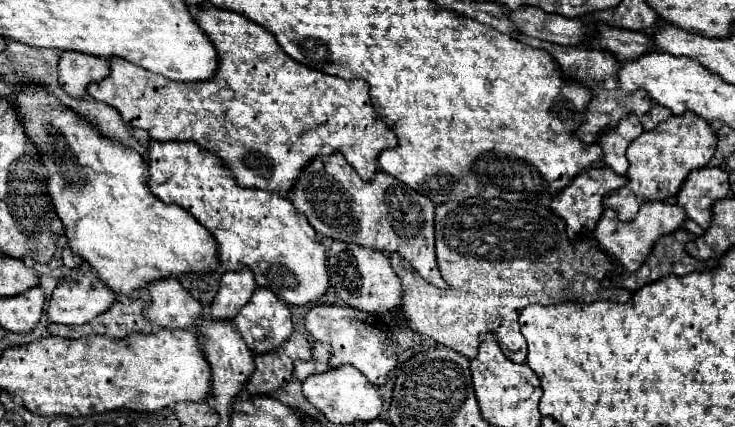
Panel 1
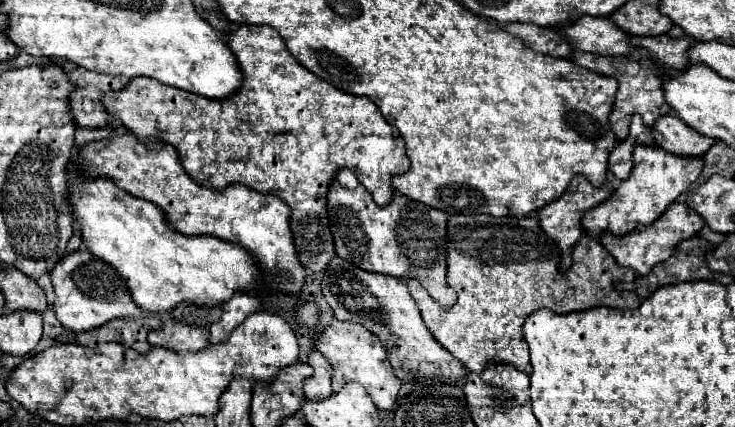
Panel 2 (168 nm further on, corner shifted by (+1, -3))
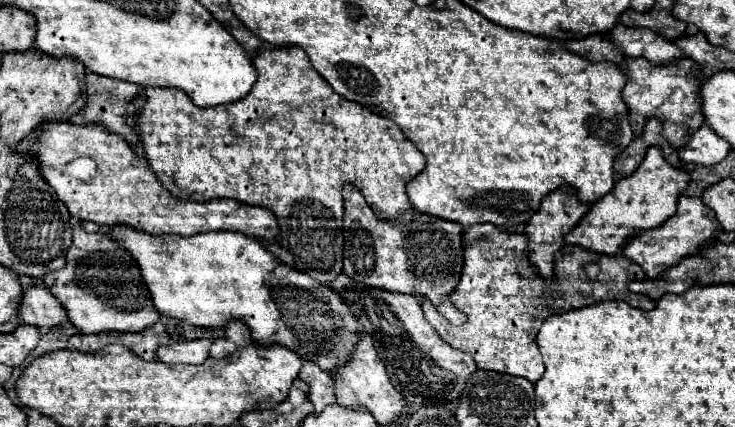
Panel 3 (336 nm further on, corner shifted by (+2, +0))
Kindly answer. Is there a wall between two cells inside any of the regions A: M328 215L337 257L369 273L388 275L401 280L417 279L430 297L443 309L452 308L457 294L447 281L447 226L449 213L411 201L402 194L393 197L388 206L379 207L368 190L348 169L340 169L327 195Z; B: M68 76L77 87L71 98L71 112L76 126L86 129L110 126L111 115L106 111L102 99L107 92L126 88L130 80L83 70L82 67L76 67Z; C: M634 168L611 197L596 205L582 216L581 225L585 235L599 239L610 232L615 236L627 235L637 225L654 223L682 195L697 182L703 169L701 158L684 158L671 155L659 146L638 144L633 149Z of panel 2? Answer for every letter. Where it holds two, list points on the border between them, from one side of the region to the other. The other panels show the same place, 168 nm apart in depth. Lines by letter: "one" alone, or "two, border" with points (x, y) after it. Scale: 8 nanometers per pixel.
A: one
B: one
C: one

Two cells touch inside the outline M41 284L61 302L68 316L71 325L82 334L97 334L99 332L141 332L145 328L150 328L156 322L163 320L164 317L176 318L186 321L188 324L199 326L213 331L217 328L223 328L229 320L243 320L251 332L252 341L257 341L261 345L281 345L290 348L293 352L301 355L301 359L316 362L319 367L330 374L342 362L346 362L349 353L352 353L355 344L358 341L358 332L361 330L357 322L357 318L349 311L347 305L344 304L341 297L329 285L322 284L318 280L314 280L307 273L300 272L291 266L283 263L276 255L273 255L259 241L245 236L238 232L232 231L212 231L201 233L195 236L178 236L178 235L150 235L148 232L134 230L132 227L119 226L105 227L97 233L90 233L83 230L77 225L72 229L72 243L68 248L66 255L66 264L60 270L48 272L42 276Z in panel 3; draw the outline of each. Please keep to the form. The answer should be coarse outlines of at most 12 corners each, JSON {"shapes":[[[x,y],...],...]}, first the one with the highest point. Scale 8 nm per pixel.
{"shapes":[[[104,229],[153,306],[232,319],[330,374],[361,329],[329,285],[245,234]],[[73,226],[40,282],[82,334],[163,320],[135,260]]]}

